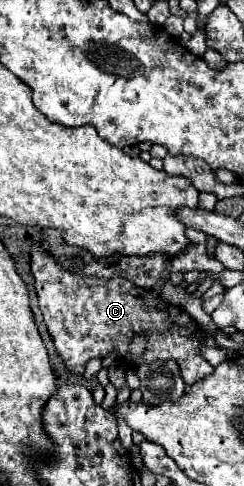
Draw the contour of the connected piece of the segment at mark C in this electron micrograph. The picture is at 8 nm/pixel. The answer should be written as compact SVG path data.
M40 245L32 247L32 275L36 279L40 311L54 345L70 371L82 375L86 363L92 357L104 357L110 347L116 347L120 357L130 355L132 367L152 359L176 359L186 385L192 385L214 371L214 367L198 353L200 341L196 339L196 331L200 331L200 327L182 307L152 297L148 289L136 287L122 277L106 281L72 275L58 267L54 259L42 259L42 253L44 249Z

